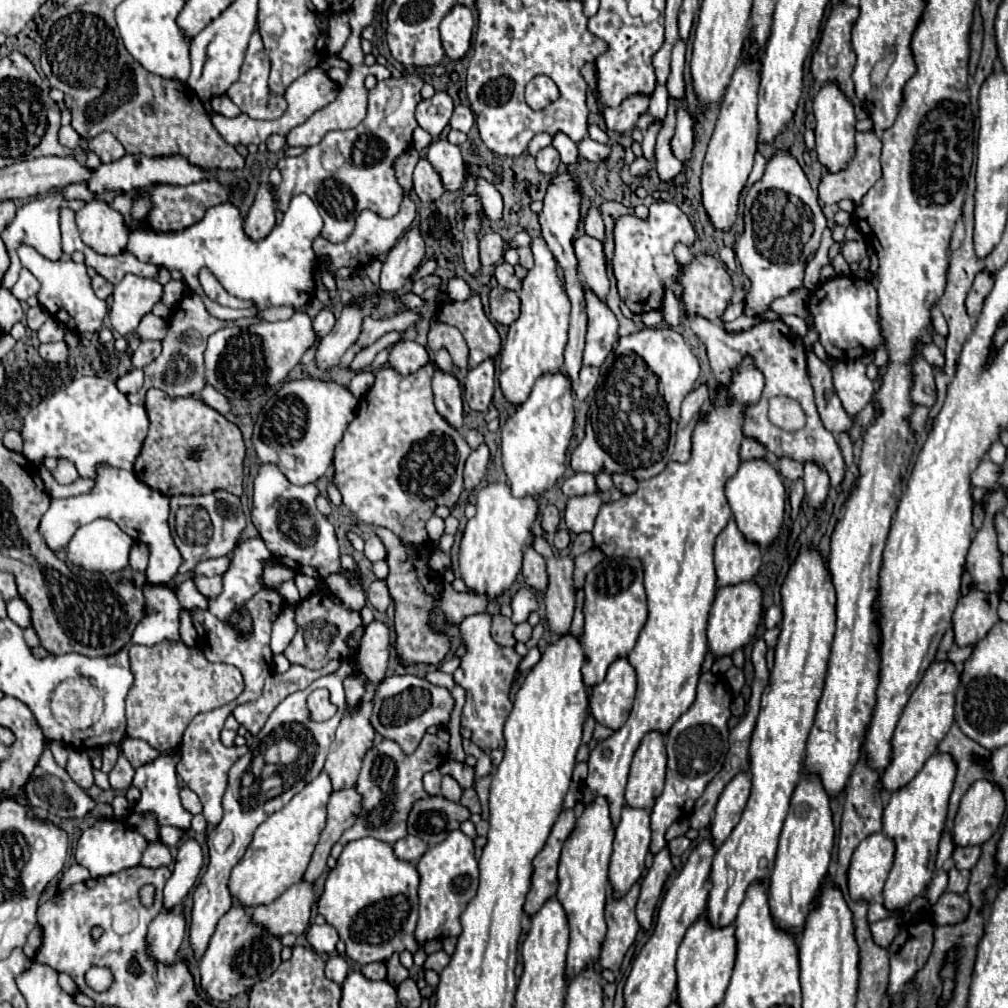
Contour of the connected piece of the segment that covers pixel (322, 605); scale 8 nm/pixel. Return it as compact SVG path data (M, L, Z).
M317 591L311 597L303 599L295 607L295 621L297 621L297 635L289 643L289 647L283 651L283 655L289 659L289 663L293 663L293 665L299 663L299 665L305 665L309 669L321 669L331 659L339 659L339 661L351 659L353 651L345 643L347 635L355 633L359 639L363 635L361 615L335 605L325 591Z

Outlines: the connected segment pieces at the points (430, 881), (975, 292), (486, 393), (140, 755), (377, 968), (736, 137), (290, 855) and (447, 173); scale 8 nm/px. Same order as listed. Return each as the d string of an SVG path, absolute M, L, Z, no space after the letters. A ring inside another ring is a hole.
M453 831L445 841L427 849L425 855L419 859L419 923L415 929L415 939L419 943L461 935L459 915L467 907L467 903L477 895L479 885L479 863L475 859L473 849L473 839L469 839L463 831Z
M987 271L977 273L977 277L973 281L973 287L971 287L971 291L967 295L967 301L965 301L969 315L979 313L983 309L983 301L991 293L991 289L993 289L993 277Z
M487 359L467 373L465 401L473 411L485 413L493 401L493 391L495 391L495 363L493 359Z
M127 737L123 743L121 743L121 751L123 755L127 757L127 761L137 769L145 763L151 763L157 755L161 755L157 749L153 749L149 743L141 741L141 739L131 739Z
M375 961L375 963L369 963L369 965L363 965L361 967L363 975L373 979L373 981L381 981L381 979L387 979L387 965L383 961Z
M741 59L723 97L719 119L703 161L703 173L701 173L703 207L709 215L711 225L723 233L731 231L731 227L737 221L739 195L747 185L747 177L753 169L753 157L757 153L757 89L759 89L759 63L751 59Z
M323 771L317 775L317 779L307 783L305 789L299 791L281 811L273 813L265 823L257 827L249 849L233 867L229 879L231 893L241 905L267 905L303 879L305 869L309 867L309 857L313 855L313 849L321 837L321 829L325 829L327 801L331 793L333 785L329 785L329 777L325 777Z
M447 139L433 141L427 151L427 161L441 175L445 189L455 191L463 185L467 169L465 169L465 163L463 163L463 157L457 145L449 143Z

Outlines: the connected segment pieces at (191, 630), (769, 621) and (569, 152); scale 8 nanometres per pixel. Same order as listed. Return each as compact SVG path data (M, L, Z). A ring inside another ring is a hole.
M187 611L181 613L181 641L187 647L197 647L197 633L195 633L195 627L193 627Z
M771 605L767 611L765 611L765 627L777 627L782 621L782 609L779 609L777 605Z
M557 133L557 135L553 137L553 147L559 151L561 163L565 163L565 165L575 165L575 163L579 161L577 143L573 143L569 137L565 137L565 133Z

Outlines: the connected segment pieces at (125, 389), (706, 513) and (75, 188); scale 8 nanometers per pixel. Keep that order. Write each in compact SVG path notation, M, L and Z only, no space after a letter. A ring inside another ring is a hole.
M133 369L131 373L127 373L125 377L121 377L117 381L117 387L121 393L129 395L129 393L137 393L143 387L143 371L141 369Z
M745 357L745 361L741 361L741 365L737 365L737 369L731 373L731 379L729 379L729 385L727 387L719 387L717 391L717 397L715 401L711 401L709 405L709 411L701 417L701 421L697 423L695 431L693 431L693 449L691 449L691 457L687 463L667 463L667 467L651 477L651 479L645 479L645 481L639 481L639 487L633 495L625 495L621 497L619 501L613 501L613 503L603 503L599 515L597 515L597 521L595 521L595 527L591 531L593 535L593 541L595 541L595 547L601 549L607 557L617 557L617 555L625 555L625 557L639 557L643 561L643 567L645 567L645 591L647 591L647 603L649 603L649 619L645 623L645 627L641 629L639 633L639 639L633 647L633 651L629 653L629 661L631 665L635 667L637 671L637 695L635 695L635 703L633 703L633 709L631 709L631 715L627 719L627 723L615 731L609 739L597 743L597 747L591 751L589 755L589 775L587 775L587 789L585 789L585 797L583 797L583 803L589 803L593 801L597 795L603 795L607 797L609 801L609 809L611 809L611 819L613 819L613 825L619 823L619 817L621 817L621 809L625 805L625 785L627 785L627 775L629 775L629 765L631 765L631 759L633 759L633 753L635 749L639 747L641 739L645 733L657 729L661 733L667 733L673 725L673 721L677 721L677 717L681 717L681 713L685 713L685 709L689 709L689 705L693 705L695 701L695 689L697 689L697 681L699 681L699 675L701 675L701 665L705 661L705 655L709 651L707 647L707 615L709 615L709 609L711 609L711 603L715 599L715 591L717 591L717 573L715 573L715 563L713 563L713 543L715 543L715 537L725 529L727 521L731 519L731 509L729 509L729 503L727 503L727 497L725 497L725 481L737 471L739 463L741 463L741 457L739 457L739 449L741 449L741 441L743 441L743 429L741 425L745 423L745 407L749 405L757 405L757 401L761 399L761 393L763 393L763 387L765 387L765 379L761 377L761 371L753 365L753 359L751 357Z
M69 185L61 191L61 195L65 199L81 199L81 201L89 201L93 197L85 185Z

